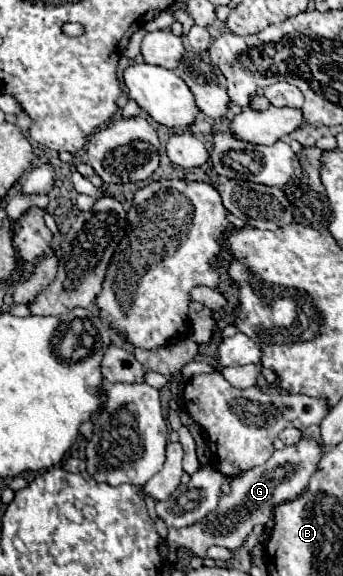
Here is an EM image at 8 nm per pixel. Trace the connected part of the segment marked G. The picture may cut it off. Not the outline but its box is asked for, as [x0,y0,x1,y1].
[168,439,322,559]

